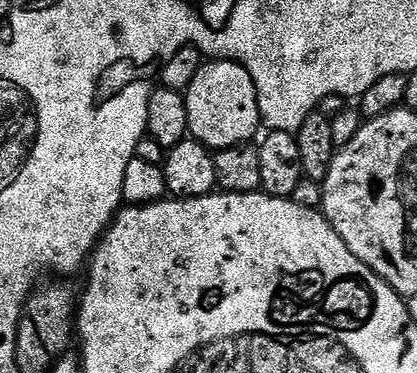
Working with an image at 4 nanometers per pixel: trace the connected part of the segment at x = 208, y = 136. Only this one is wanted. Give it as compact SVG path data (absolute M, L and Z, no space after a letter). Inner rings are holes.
M229 59L202 62L199 73L195 73L195 81L191 81L183 94L187 101L189 135L204 147L219 152L228 147L252 144L258 138L257 130L262 130L263 124L257 90L251 73L247 73L243 65Z

